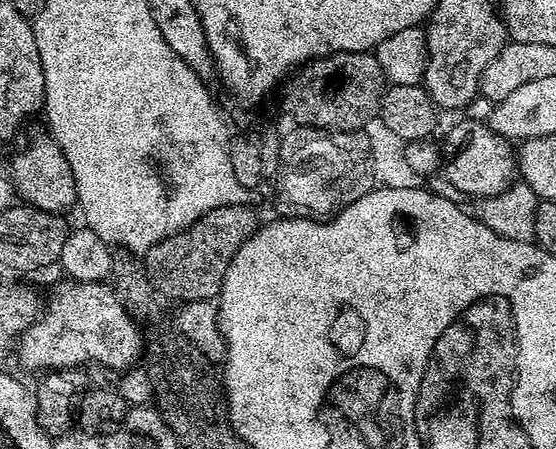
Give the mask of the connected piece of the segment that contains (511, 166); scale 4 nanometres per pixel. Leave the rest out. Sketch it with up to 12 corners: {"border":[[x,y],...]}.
{"border":[[457,123],[442,177],[472,200],[517,178],[516,147],[490,126]]}

